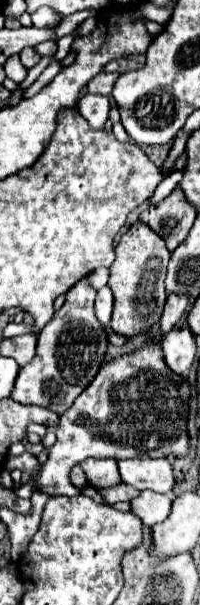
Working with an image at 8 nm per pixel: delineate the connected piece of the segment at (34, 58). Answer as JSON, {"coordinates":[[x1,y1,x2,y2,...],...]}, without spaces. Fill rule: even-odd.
{"coordinates":[[27,47,27,49,23,49,23,51,19,53,19,57,21,57,21,63,23,63,27,69,31,69,31,67,41,59,41,55,35,51,35,47]]}

